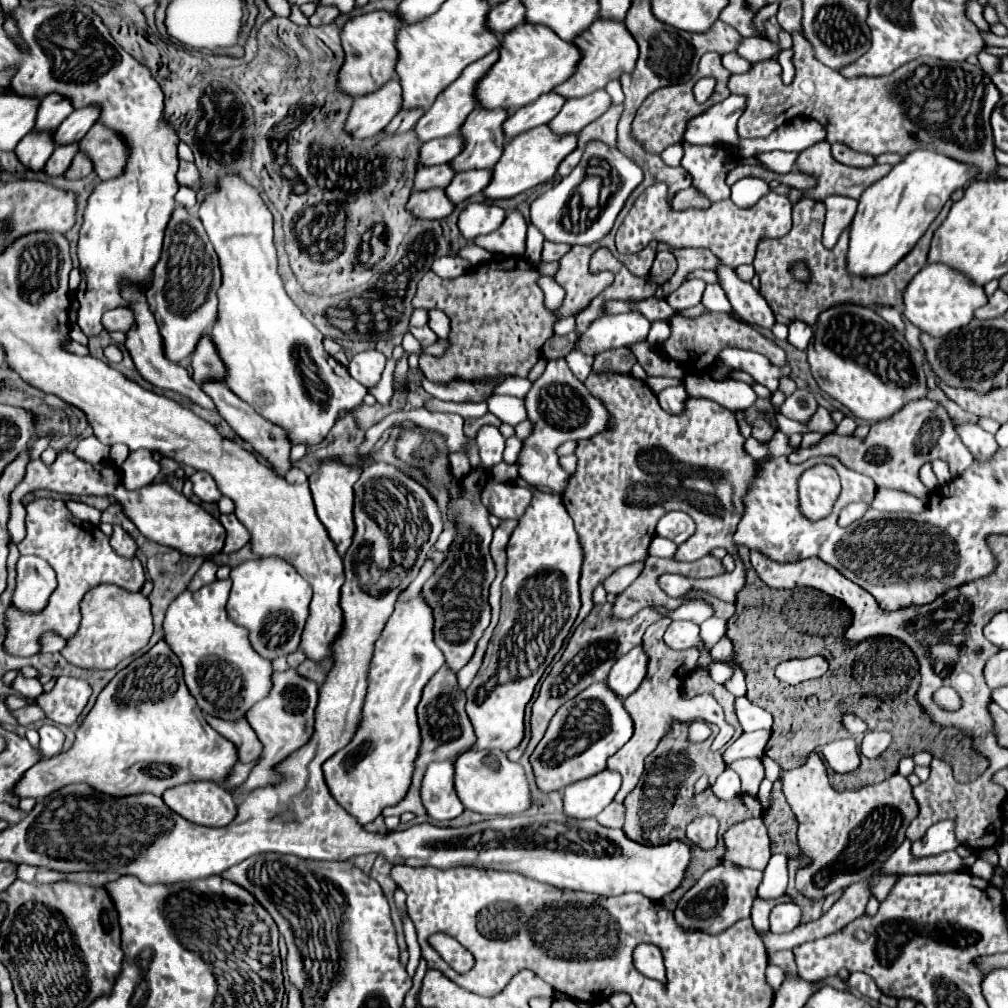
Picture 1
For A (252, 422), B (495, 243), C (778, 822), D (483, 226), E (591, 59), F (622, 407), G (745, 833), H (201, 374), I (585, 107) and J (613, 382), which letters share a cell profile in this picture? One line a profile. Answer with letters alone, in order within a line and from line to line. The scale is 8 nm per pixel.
A
B
C
D
E
F J
G
H
I

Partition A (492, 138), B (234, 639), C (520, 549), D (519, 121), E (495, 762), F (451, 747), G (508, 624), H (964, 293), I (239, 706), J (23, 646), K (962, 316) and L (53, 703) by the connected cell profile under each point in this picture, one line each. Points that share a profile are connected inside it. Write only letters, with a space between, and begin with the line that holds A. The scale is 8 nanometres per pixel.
A
B I
C G
D
E
F
H K
J
L

